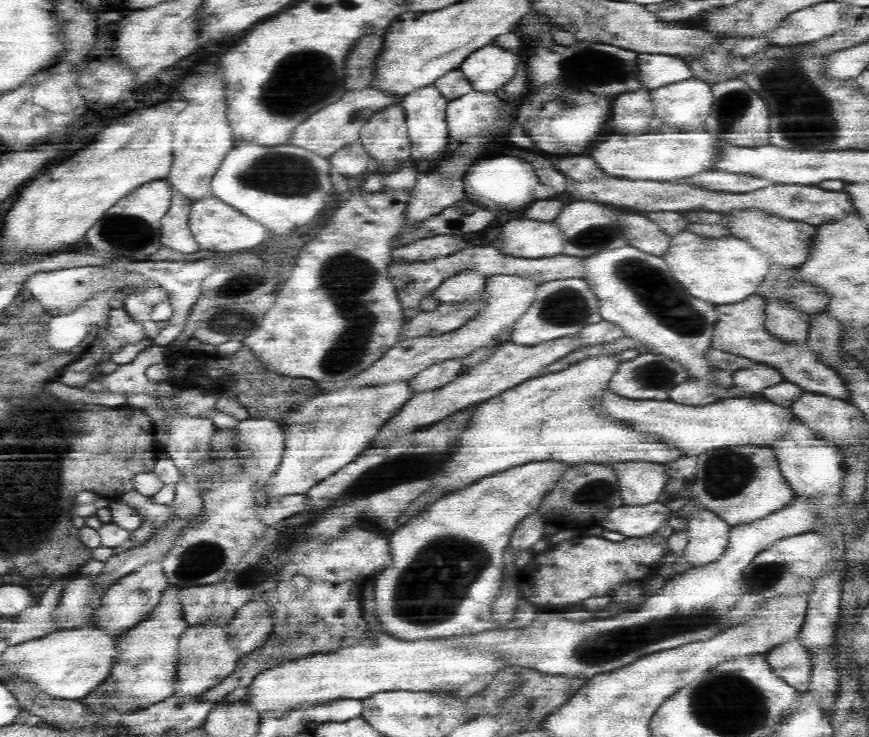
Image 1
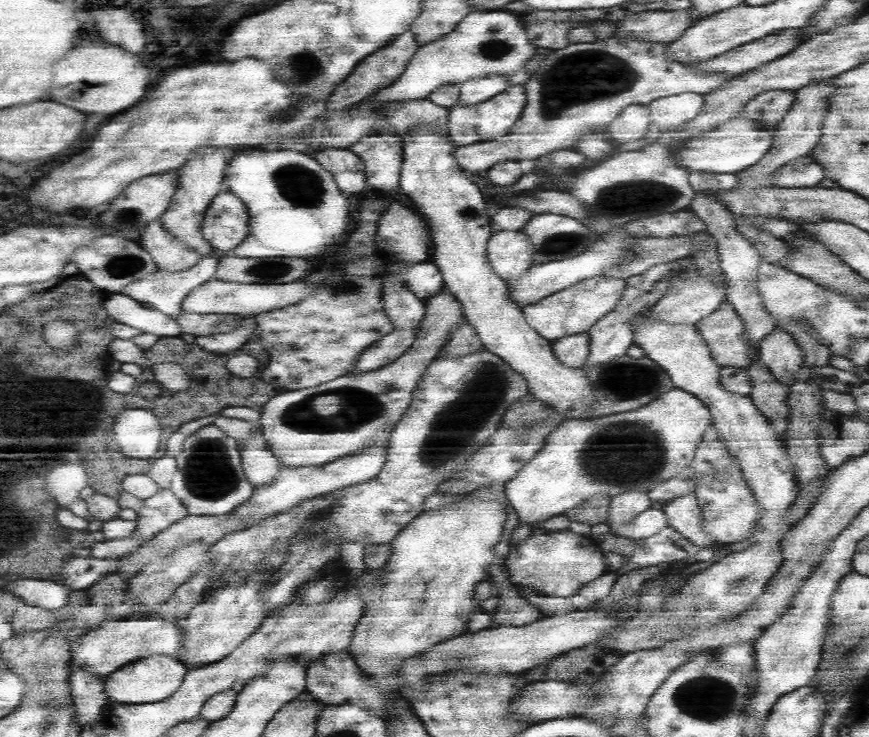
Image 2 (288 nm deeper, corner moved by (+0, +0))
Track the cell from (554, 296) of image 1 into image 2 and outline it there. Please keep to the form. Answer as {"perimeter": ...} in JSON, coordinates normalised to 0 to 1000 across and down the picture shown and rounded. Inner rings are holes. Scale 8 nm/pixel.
{"perimeter":[[[695,374],[677,377],[656,391],[649,391],[647,396],[640,396],[631,404],[621,407],[619,412],[603,415],[601,418],[603,434],[610,440],[610,445],[614,445],[631,464],[640,464],[649,456],[658,456],[658,453],[674,453],[688,434],[700,429],[711,415],[720,391],[723,391],[723,385],[716,377],[695,377]]]}

